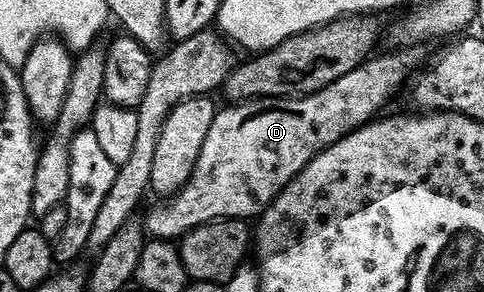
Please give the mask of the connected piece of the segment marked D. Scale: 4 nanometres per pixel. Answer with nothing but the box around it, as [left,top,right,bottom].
[143,47,422,239]

